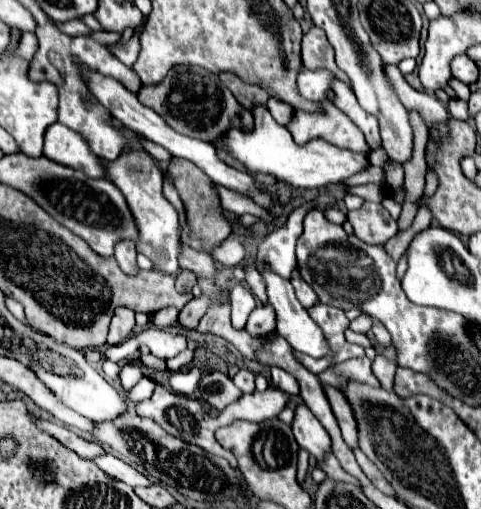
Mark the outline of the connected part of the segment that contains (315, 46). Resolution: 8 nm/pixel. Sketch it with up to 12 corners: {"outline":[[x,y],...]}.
{"outline":[[311,27],[301,41],[303,65],[333,71],[349,85],[335,65],[325,31]]}

